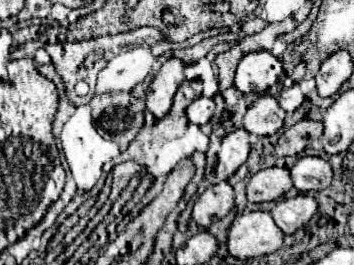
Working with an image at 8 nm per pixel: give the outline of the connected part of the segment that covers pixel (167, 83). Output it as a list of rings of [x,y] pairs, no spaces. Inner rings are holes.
[[[177,57],[167,59],[147,89],[147,111],[151,111],[155,119],[163,119],[169,113],[173,95],[183,81],[185,81],[185,63]]]

